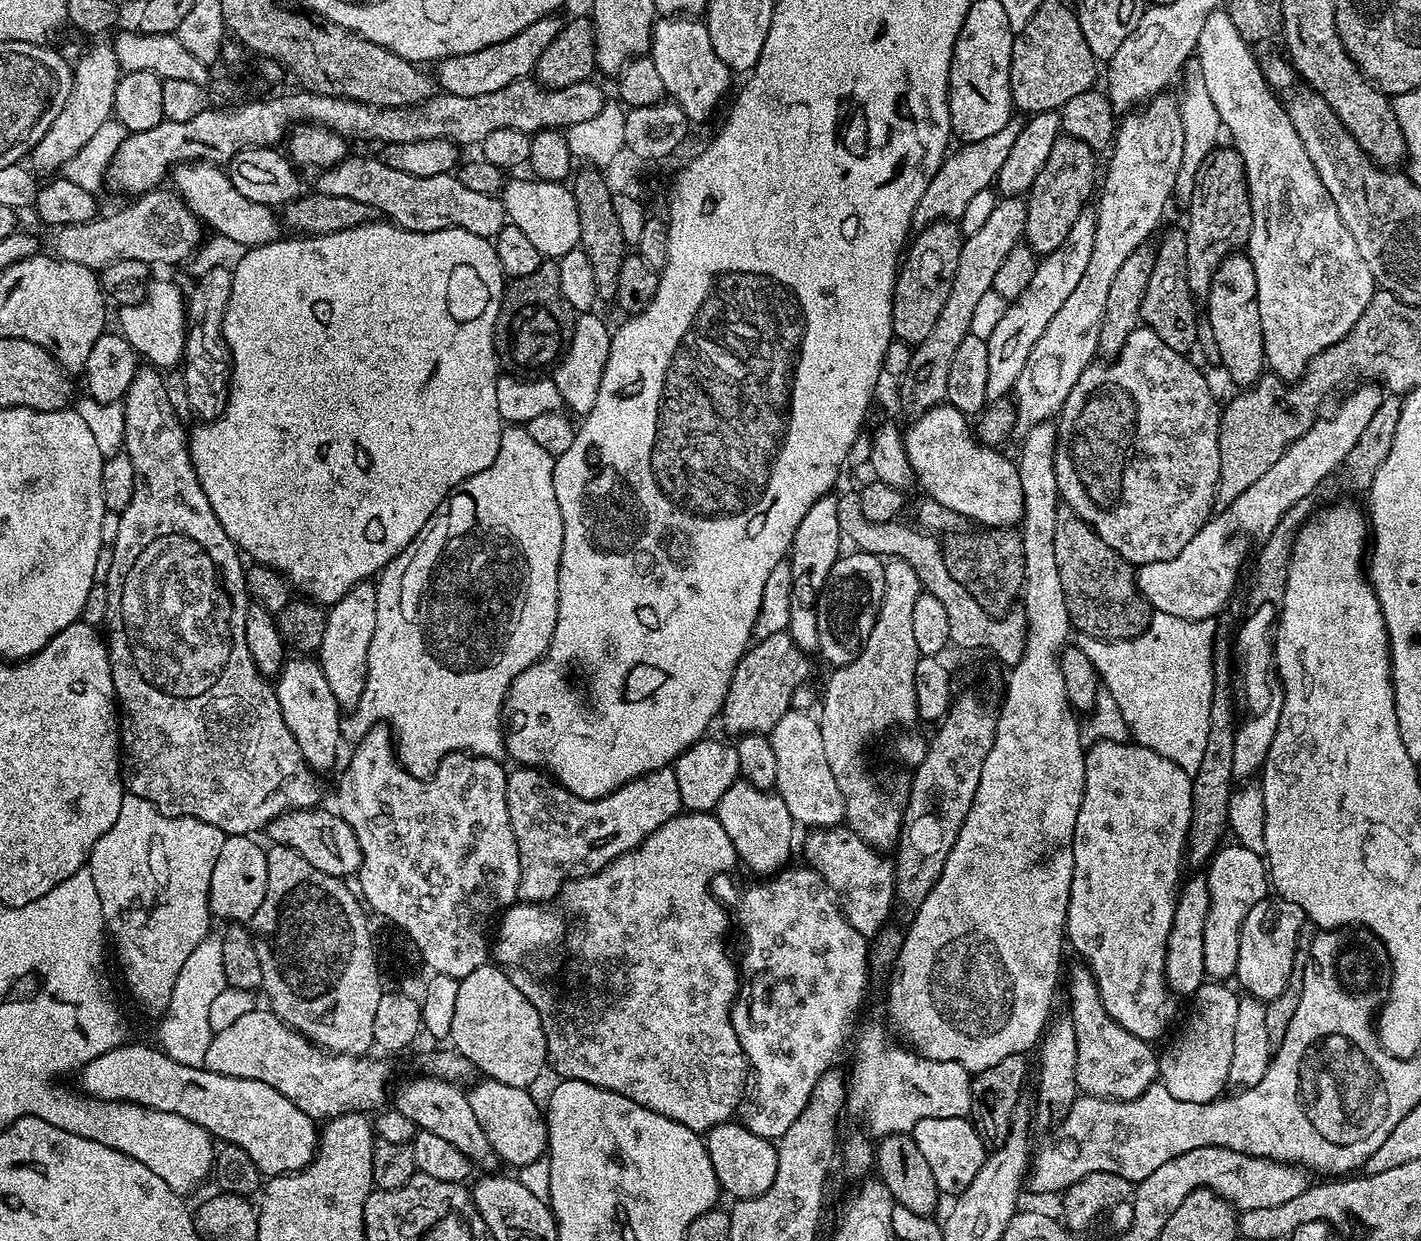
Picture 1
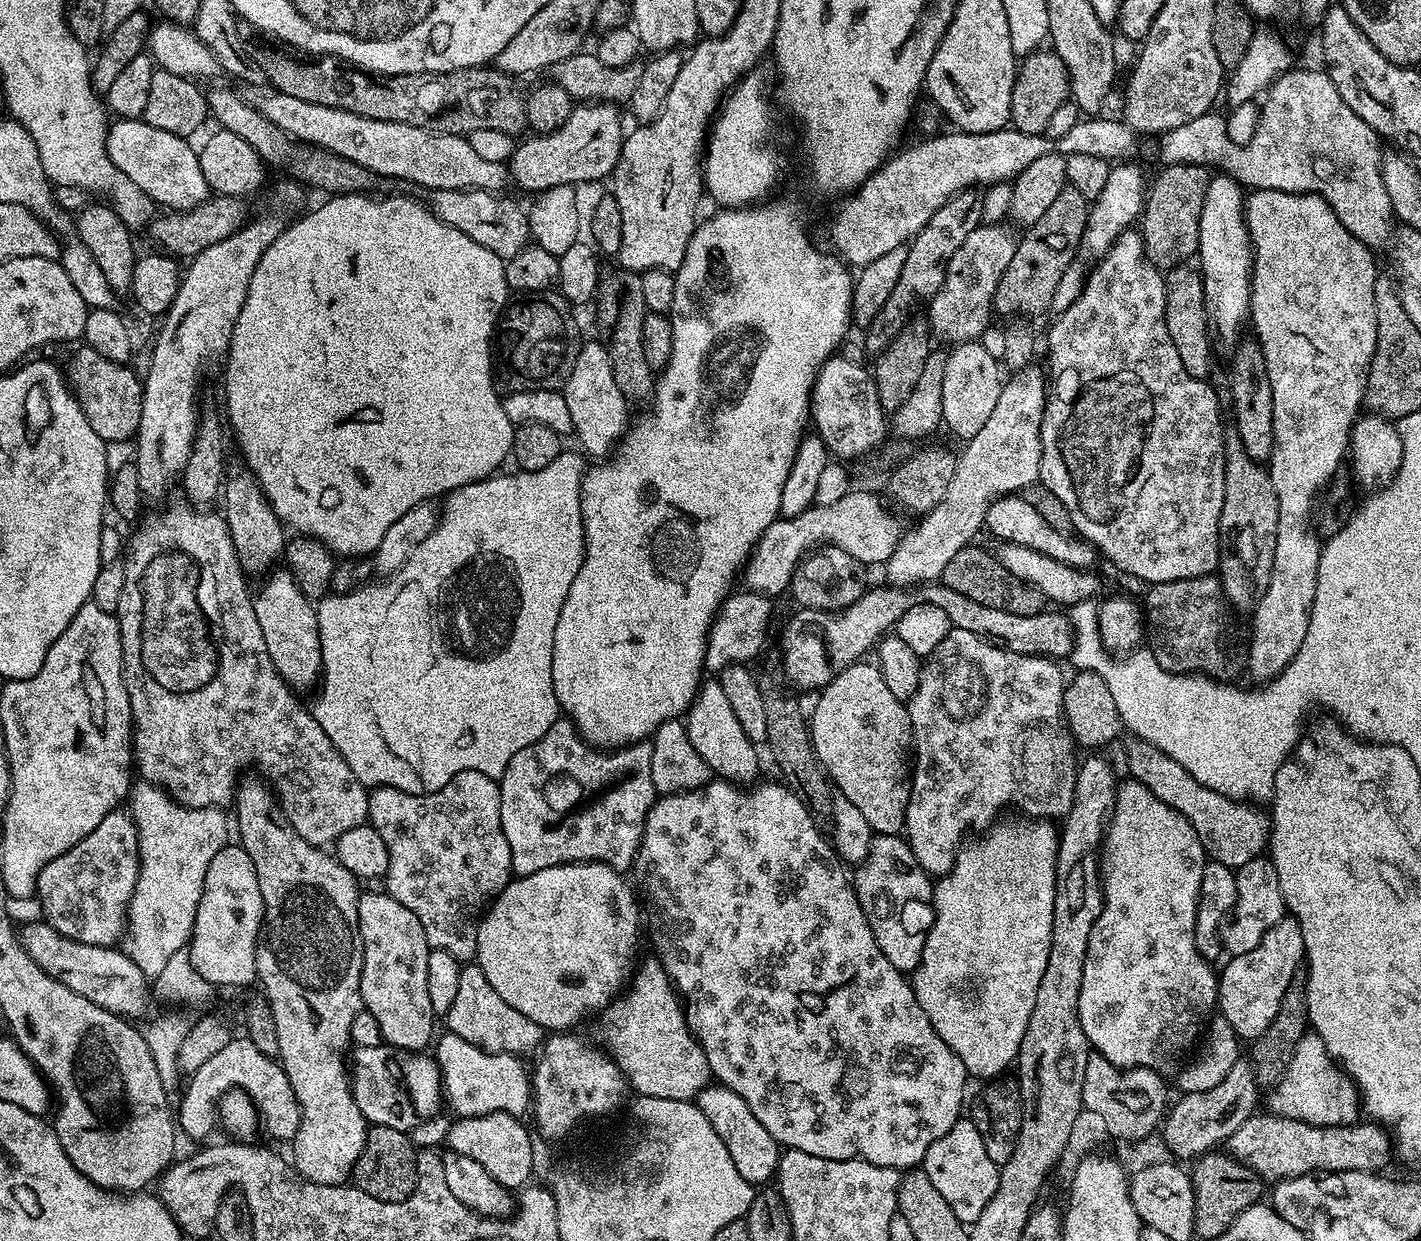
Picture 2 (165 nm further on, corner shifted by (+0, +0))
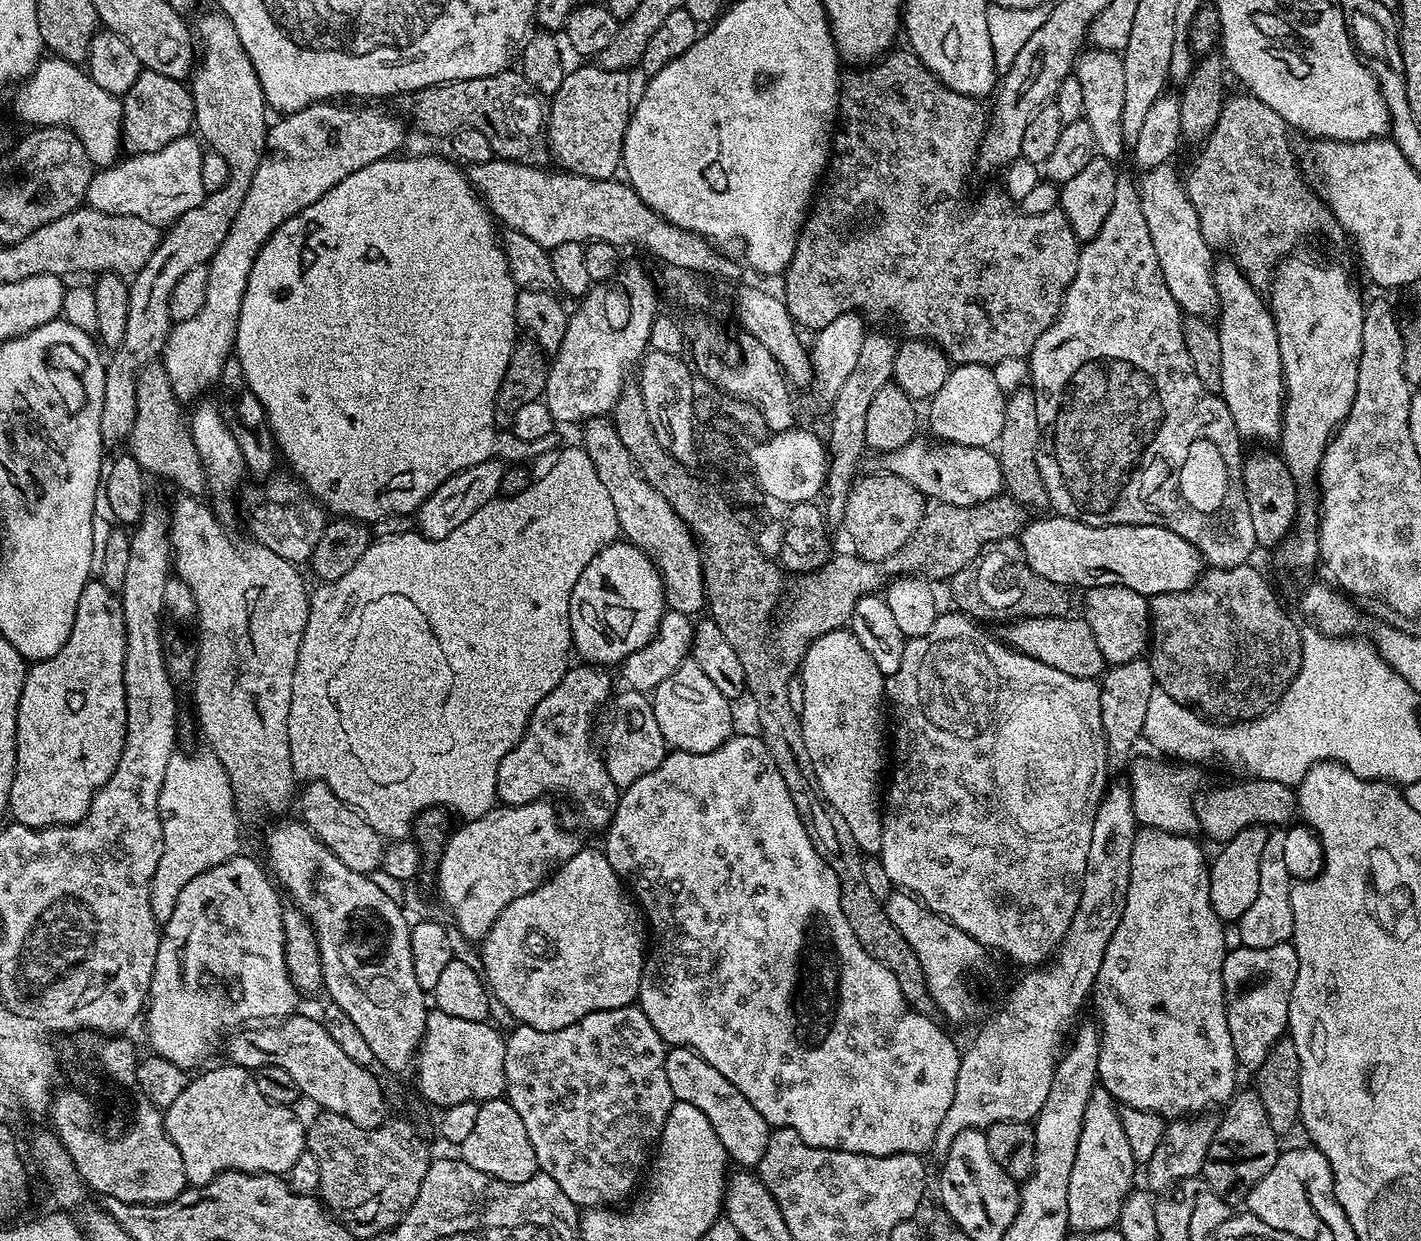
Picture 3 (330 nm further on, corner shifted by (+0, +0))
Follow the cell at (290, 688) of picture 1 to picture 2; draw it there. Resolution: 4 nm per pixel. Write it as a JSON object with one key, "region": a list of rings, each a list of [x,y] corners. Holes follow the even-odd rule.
{"region":[[[273,571],[267,577],[269,580],[254,592],[252,605],[258,618],[258,627],[262,630],[262,638],[266,638],[270,662],[274,662],[278,674],[288,683],[288,687],[293,690],[315,689],[322,672],[322,642],[318,634],[316,604],[307,600],[302,590],[298,590],[289,572],[275,572]]]}

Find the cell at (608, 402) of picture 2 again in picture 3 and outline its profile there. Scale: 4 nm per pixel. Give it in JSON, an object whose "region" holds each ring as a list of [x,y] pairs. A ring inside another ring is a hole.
{"region":[[[607,415],[593,416],[583,421],[583,428],[582,447],[594,462],[598,478],[602,478],[602,486],[606,486],[606,490],[610,490],[610,498],[614,498],[614,510],[618,514],[620,531],[637,548],[644,549],[655,562],[664,580],[667,607],[674,612],[689,614],[695,614],[699,608],[703,609],[706,604],[704,561],[701,545],[694,539],[692,529],[638,470],[634,458],[630,456],[630,450],[622,444],[622,438],[618,436],[616,425]]]}

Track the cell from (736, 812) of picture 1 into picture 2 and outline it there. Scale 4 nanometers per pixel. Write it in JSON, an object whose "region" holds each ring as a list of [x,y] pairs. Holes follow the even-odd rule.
{"region":[[[708,679],[701,683],[686,713],[686,727],[690,742],[693,743],[694,750],[702,754],[702,760],[719,779],[741,786],[751,785],[760,772],[757,745],[753,744],[750,738],[746,738],[746,730],[742,730],[734,709],[726,699],[726,693],[722,691],[719,679]]]}

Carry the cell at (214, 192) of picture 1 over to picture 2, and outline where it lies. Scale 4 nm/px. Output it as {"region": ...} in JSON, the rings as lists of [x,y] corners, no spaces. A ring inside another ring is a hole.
{"region":[[[143,118],[113,119],[106,138],[110,162],[114,162],[114,166],[118,166],[122,174],[126,174],[126,178],[130,178],[130,182],[134,182],[134,186],[148,195],[156,206],[173,212],[190,210],[210,195],[199,166],[197,149],[188,144],[191,143],[185,137],[166,134],[166,130],[150,126]]]}

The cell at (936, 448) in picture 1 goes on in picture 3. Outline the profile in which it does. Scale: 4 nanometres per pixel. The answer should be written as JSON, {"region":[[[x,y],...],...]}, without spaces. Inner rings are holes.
{"region":[[[1051,515],[1041,520],[1029,519],[1018,536],[1030,570],[1034,570],[1034,574],[1042,574],[1042,578],[1050,578],[1050,582],[1058,582],[1072,590],[1098,586],[1129,587],[1151,598],[1163,592],[1186,590],[1200,577],[1200,551],[1190,546],[1182,534],[1174,534],[1174,530],[1166,530],[1157,524],[1084,524],[1080,520],[1071,520],[1069,516]]]}

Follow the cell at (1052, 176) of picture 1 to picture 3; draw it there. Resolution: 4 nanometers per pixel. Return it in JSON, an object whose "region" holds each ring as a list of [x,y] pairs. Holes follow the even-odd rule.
{"region":[[[911,50],[896,51],[889,51],[871,66],[843,73],[840,81],[838,123],[835,125],[834,135],[830,141],[830,155],[826,161],[826,171],[815,193],[814,203],[805,219],[804,227],[800,230],[800,237],[796,239],[792,261],[782,273],[785,280],[784,304],[796,324],[804,330],[805,328],[819,330],[830,322],[834,322],[834,318],[857,310],[863,313],[869,321],[896,316],[897,322],[904,327],[904,332],[908,335],[905,337],[927,338],[948,355],[953,365],[986,364],[991,366],[1002,362],[1002,358],[1027,357],[1031,353],[1034,342],[1038,342],[1040,335],[1056,321],[1056,317],[1060,314],[1060,306],[1064,302],[1066,290],[1078,270],[1081,241],[1077,240],[1072,224],[1059,210],[1047,212],[1041,216],[1023,214],[1008,216],[1008,207],[1010,207],[1008,194],[999,187],[982,193],[977,198],[976,205],[966,209],[956,220],[956,203],[964,196],[964,183],[967,182],[968,175],[972,172],[972,164],[974,168],[977,163],[980,143],[984,137],[984,131],[988,129],[989,113],[980,105],[983,103],[977,97],[958,94],[947,88]],[[864,200],[869,200],[880,211],[876,225],[866,229],[865,232],[856,232],[853,236],[839,236],[836,232],[842,231],[863,210]]]}

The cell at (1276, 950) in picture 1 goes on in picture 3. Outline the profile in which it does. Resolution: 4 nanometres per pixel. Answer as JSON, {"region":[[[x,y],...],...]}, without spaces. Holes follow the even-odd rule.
{"region":[[[1291,942],[1265,948],[1241,946],[1225,955],[1224,1005],[1236,1062],[1241,1069],[1260,1068],[1262,1062],[1266,1062],[1266,1054],[1270,1054],[1272,1047],[1285,1035],[1294,978],[1298,978],[1298,954]]]}

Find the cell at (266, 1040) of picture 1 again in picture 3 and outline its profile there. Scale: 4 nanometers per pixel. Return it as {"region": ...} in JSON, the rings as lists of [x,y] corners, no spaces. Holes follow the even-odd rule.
{"region":[[[223,1063],[209,1072],[196,1074],[201,1076],[193,1075],[186,1090],[182,1090],[178,1098],[174,1098],[169,1108],[163,1109],[164,1129],[170,1142],[178,1146],[178,1154],[182,1154],[182,1166],[186,1166],[189,1185],[208,1184],[222,1172],[288,1174],[298,1156],[306,1149],[305,1121],[300,1121],[289,1105],[271,1104],[266,1094],[258,1090],[256,1077],[249,1069],[240,1064]]]}

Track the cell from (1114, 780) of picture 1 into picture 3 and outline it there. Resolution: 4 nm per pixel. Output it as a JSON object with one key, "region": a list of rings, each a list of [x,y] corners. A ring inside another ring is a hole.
{"region":[[[1141,827],[1134,838],[1134,850],[1130,853],[1130,886],[1126,890],[1126,902],[1122,910],[1122,918],[1118,922],[1118,930],[1114,930],[1114,938],[1110,938],[1110,946],[1106,946],[1106,954],[1102,958],[1102,966],[1098,970],[1094,1001],[1096,1012],[1100,1015],[1098,1027],[1100,1029],[1100,1053],[1098,1054],[1099,1087],[1111,1094],[1113,1101],[1119,1102],[1126,1108],[1137,1108],[1143,1112],[1155,1112],[1157,1116],[1165,1118],[1184,1118],[1189,1114],[1208,1110],[1212,1103],[1223,1105],[1232,1099],[1237,1091],[1236,1072],[1238,1065],[1234,1054],[1234,1042],[1230,1038],[1230,1026],[1226,1018],[1224,1005],[1224,983],[1222,970],[1224,969],[1225,921],[1214,914],[1214,906],[1210,906],[1210,882],[1208,881],[1209,861],[1204,860],[1204,852],[1192,841],[1188,834],[1167,832],[1161,828]]]}

